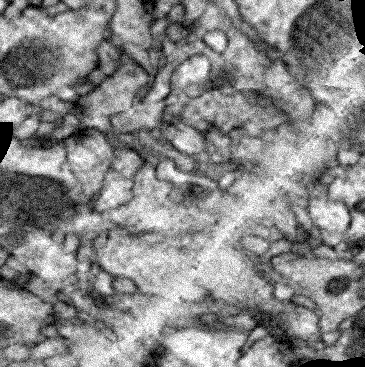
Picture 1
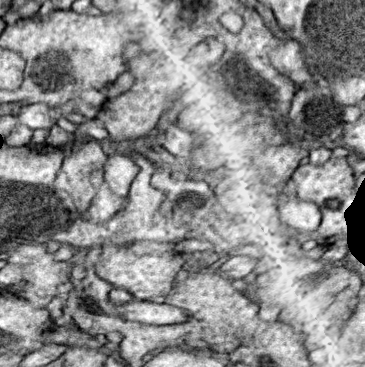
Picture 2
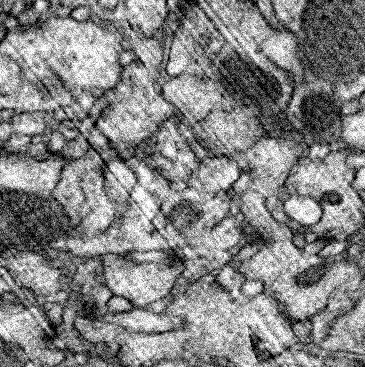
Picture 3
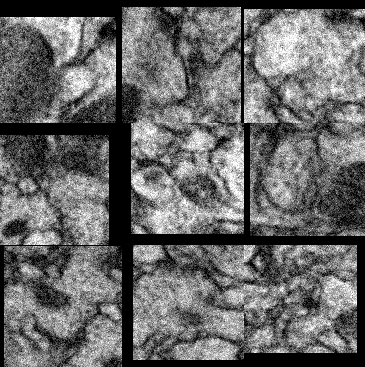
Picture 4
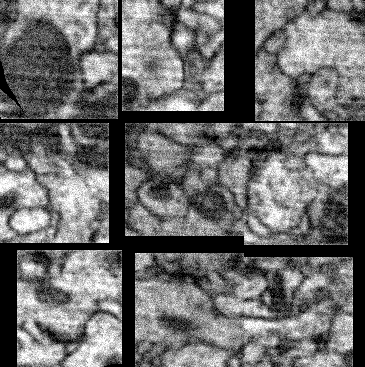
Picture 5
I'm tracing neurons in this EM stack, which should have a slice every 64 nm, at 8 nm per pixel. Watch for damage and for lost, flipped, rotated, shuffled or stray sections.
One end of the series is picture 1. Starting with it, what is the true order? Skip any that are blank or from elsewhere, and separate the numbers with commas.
1, 2, 3, 4, 5

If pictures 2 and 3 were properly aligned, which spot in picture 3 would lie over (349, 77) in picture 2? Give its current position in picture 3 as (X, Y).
(349, 71)

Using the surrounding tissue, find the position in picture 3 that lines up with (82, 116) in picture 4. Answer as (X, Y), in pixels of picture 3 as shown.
(270, 81)

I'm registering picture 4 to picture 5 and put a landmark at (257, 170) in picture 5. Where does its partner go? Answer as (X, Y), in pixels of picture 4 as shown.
(268, 152)

